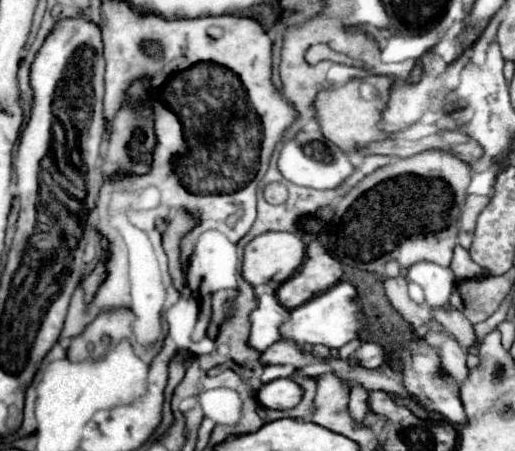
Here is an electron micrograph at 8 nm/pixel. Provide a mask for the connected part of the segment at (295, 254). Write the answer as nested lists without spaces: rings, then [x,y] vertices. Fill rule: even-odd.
[[[264,232],[250,240],[244,248],[244,262],[242,262],[242,278],[252,284],[260,286],[270,280],[284,282],[288,280],[304,260],[304,242],[290,232]]]

